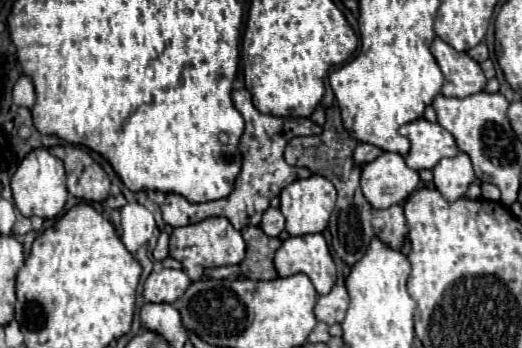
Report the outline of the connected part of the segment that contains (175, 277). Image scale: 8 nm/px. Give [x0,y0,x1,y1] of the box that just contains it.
[143,269,189,303]

